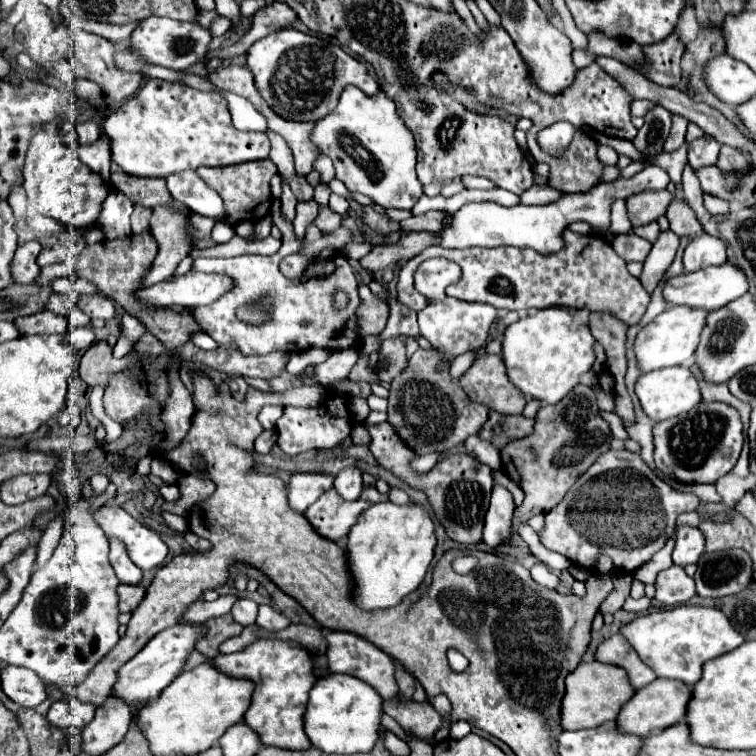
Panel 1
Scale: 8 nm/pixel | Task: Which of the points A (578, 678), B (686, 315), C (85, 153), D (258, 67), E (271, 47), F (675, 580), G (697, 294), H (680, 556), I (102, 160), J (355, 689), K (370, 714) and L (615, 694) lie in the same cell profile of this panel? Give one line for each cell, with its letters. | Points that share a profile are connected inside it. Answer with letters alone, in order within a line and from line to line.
A L
B
C I
D E
F
G
H
J K

